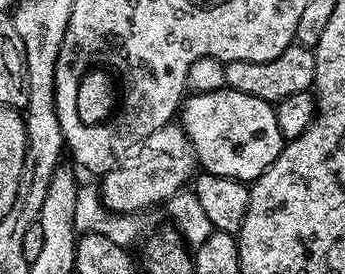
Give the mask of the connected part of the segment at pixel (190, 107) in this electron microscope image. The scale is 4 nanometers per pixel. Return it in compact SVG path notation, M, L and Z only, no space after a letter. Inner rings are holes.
M223 89L191 94L180 108L180 126L194 146L197 166L205 174L253 181L280 157L284 140L276 125L275 104Z

